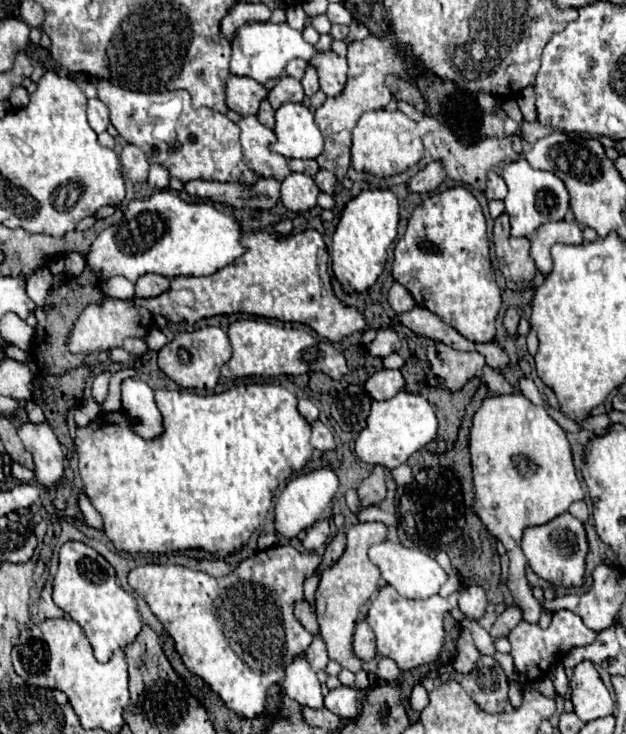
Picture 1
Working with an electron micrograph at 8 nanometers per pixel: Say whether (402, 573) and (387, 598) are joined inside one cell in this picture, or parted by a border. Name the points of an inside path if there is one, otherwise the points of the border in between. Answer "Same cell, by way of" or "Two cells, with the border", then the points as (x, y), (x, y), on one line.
Two cells, with the border (382, 584), (391, 585), (402, 597), (405, 597), (406, 599), (424, 600), (430, 598), (431, 596), (434, 596), (435, 594), (438, 594)

